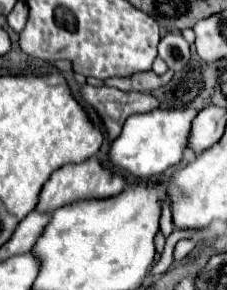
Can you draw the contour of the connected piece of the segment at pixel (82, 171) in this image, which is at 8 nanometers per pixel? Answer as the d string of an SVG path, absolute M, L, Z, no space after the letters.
M97 157L87 159L85 163L79 165L67 165L57 169L51 179L43 185L41 193L39 193L39 201L35 205L35 211L43 211L43 213L53 213L57 207L65 207L71 205L79 199L109 199L119 195L125 189L125 179L121 175L113 175L111 171L103 169Z

